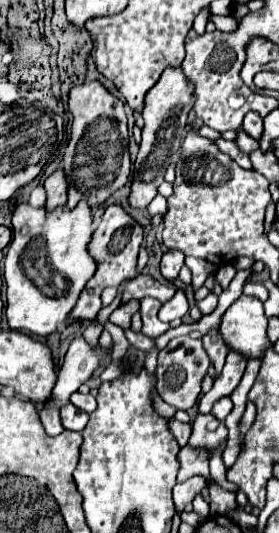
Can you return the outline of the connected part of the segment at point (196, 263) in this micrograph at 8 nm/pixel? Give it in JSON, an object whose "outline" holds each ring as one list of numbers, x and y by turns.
{"outline":[[186,257,186,267,192,271,192,287,194,289,202,287,204,281,210,275,216,275,216,271,218,271,218,265,208,263,204,259,198,259,198,257]]}

